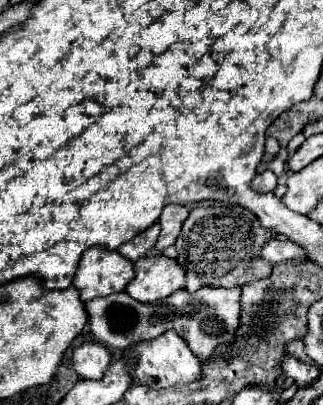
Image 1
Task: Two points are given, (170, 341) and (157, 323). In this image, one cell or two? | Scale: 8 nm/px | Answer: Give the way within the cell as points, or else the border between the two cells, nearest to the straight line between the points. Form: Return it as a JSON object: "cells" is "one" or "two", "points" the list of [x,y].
{"cells":"two","points":[[122,353],[133,345],[146,340],[153,340],[164,334],[164,332],[174,331],[186,341],[190,350],[203,363]]}

